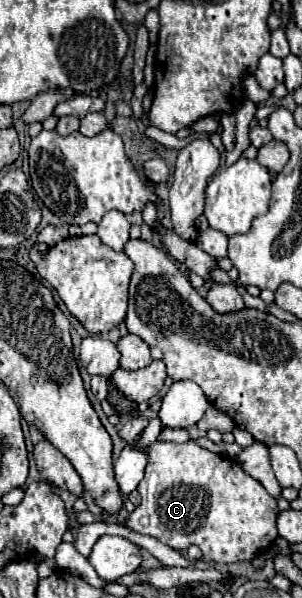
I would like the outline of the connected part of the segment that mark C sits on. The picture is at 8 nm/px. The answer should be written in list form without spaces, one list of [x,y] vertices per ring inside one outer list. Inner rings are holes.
[[[195,441],[151,443],[149,463],[143,481],[137,487],[137,491],[141,493],[141,505],[127,519],[127,527],[137,533],[151,535],[173,549],[189,549],[191,545],[197,545],[203,551],[205,559],[213,563],[253,561],[263,549],[273,545],[279,535],[275,525],[277,503],[265,491],[265,487],[257,479],[247,475],[237,461],[227,457],[223,459],[221,455],[199,447]]]

